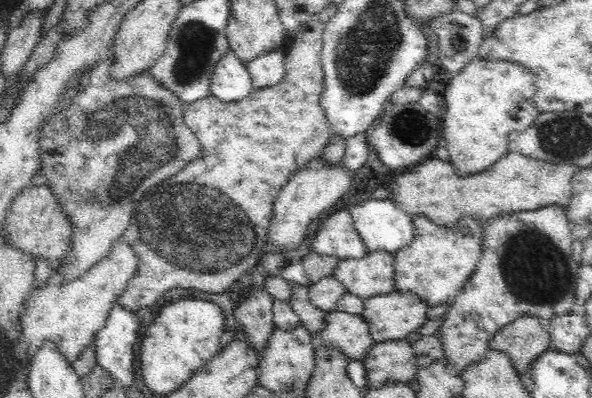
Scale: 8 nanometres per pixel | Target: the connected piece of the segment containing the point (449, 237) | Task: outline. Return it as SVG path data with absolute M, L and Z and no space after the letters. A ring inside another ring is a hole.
M415 214L413 217L414 237L407 247L397 250L394 254L395 291L401 293L413 292L421 295L431 308L437 304L450 305L455 297L462 292L463 286L471 278L478 265L482 253L482 238L485 219L477 215L464 215L451 226L439 226L430 221L425 214Z

